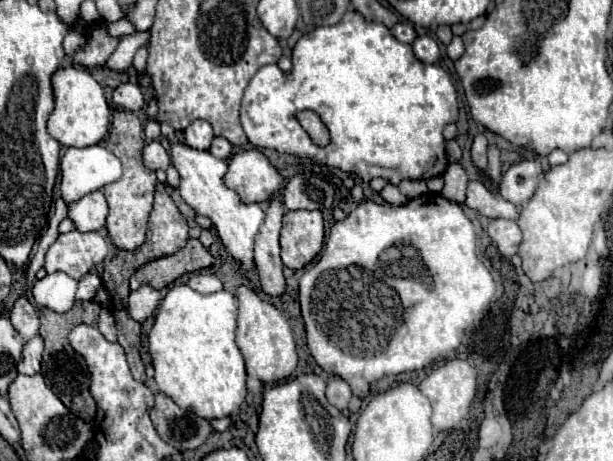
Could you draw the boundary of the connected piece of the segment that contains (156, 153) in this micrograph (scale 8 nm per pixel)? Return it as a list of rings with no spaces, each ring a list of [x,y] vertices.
[[[148,142],[142,150],[144,166],[150,170],[166,170],[170,166],[170,156],[160,142]]]

